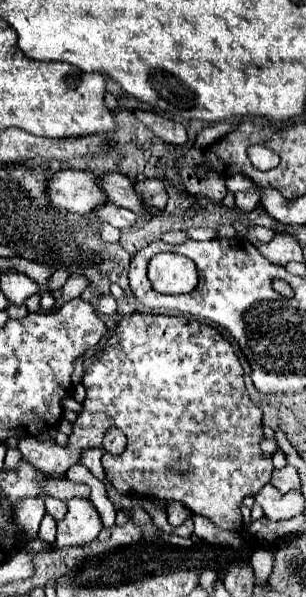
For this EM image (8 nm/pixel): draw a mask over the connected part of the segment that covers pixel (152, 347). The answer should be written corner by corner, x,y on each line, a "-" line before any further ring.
124,315
116,323
102,353
84,361
82,385
86,387
86,399
66,445
52,439
20,439
18,449
22,451
24,461
48,475
60,477
72,465
80,463
84,449
100,447
108,427
118,427
128,437
126,451
120,457
110,453
104,453
102,457
106,479
116,491
166,503
180,501
192,513
208,517
222,529
238,529
234,527
234,523
240,521
238,505
246,495
256,495
270,481
272,461
270,457
260,455
260,443
264,441
262,409
250,399
244,385
244,369
232,345
218,329
184,315

